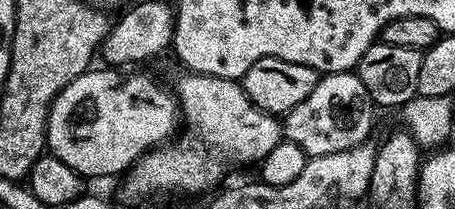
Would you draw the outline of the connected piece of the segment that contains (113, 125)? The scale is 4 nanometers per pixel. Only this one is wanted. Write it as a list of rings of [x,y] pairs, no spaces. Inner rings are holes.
[[[97,68],[88,69],[85,74],[78,76],[66,88],[62,88],[62,92],[58,92],[58,96],[52,102],[52,109],[48,111],[47,149],[58,160],[62,160],[62,164],[70,164],[70,168],[74,168],[74,172],[78,172],[86,180],[92,180],[92,178],[104,178],[107,174],[117,174],[117,176],[123,175],[138,159],[140,159],[140,157],[142,157],[142,155],[147,154],[150,150],[156,149],[158,146],[165,145],[178,130],[178,99],[169,87],[167,90],[166,87],[159,86],[159,84],[148,74],[128,74],[123,78],[123,76],[120,75],[123,73],[121,73],[119,69],[96,69]]]

